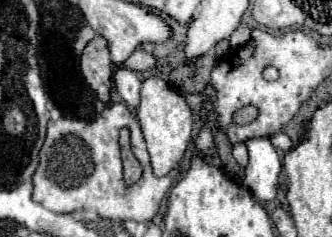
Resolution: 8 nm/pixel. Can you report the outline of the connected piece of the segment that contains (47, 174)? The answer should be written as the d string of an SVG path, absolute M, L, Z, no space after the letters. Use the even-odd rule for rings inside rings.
M110 103L110 107L106 107L106 111L102 115L98 115L94 121L80 121L80 119L72 119L72 117L60 117L58 121L50 121L48 123L48 135L44 141L44 147L40 151L40 165L34 173L34 201L38 201L40 205L44 205L50 211L56 213L74 213L74 211L88 211L88 209L96 209L102 217L112 219L112 221L126 221L126 219L134 219L134 221L150 221L160 207L160 201L164 199L164 195L168 193L170 183L174 181L174 177L180 173L178 169L174 169L172 173L168 173L166 177L156 177L152 173L150 167L150 159L146 155L146 165L142 165L142 177L134 183L134 191L126 191L128 185L123 179L123 165L121 160L121 151L119 145L119 133L122 127L126 125L134 125L134 147L144 145L144 137L140 131L140 123L136 121L136 117L130 113L130 109L124 103Z

